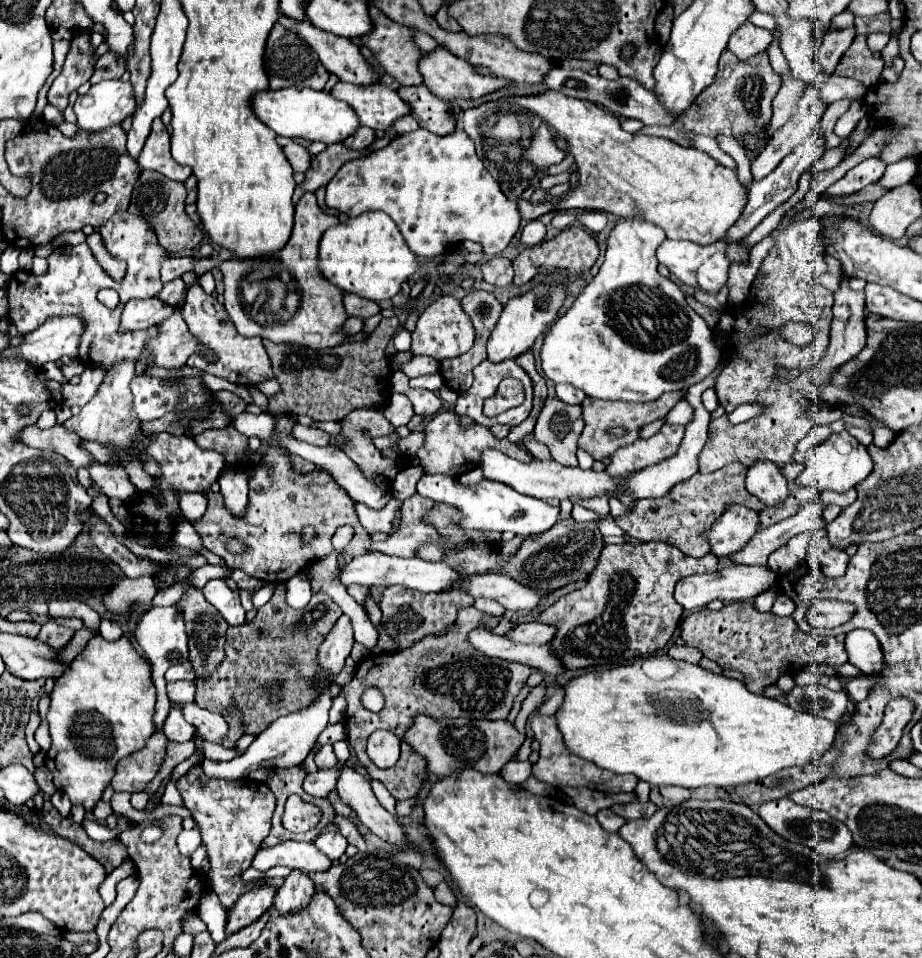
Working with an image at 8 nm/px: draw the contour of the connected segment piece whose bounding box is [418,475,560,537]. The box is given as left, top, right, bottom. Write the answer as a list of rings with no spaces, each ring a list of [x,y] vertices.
[[[422,475],[422,479],[418,481],[418,493],[422,497],[430,497],[432,501],[450,503],[458,507],[464,513],[460,521],[464,529],[488,529],[488,531],[500,531],[500,533],[512,531],[514,535],[528,537],[528,535],[540,535],[548,531],[550,527],[556,525],[560,517],[558,507],[548,505],[546,501],[522,495],[504,483],[496,483],[490,479],[484,479],[474,489],[474,487],[464,487],[462,483],[458,483],[458,479],[448,475]]]

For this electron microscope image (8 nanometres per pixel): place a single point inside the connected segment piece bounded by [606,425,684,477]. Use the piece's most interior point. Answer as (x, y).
(647, 452)

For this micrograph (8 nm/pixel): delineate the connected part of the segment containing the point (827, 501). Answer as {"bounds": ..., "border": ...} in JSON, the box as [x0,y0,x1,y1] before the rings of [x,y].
{"bounds":[820,488,857,507],"border":[[[855,488],[849,489],[844,493],[822,493],[820,495],[820,501],[824,503],[824,505],[840,505],[840,507],[847,507],[852,504],[857,497],[857,492]]]}

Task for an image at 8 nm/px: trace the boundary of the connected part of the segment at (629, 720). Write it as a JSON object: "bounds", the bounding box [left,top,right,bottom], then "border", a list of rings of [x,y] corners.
{"bounds":[554,654,838,789],"border":[[[667,654],[570,679],[564,685],[564,703],[554,717],[570,753],[612,773],[632,773],[650,785],[680,785],[688,789],[704,785],[730,789],[764,779],[784,767],[806,765],[830,749],[838,731],[838,725],[824,717],[798,713],[778,699],[750,693],[742,681],[716,675]]]}

